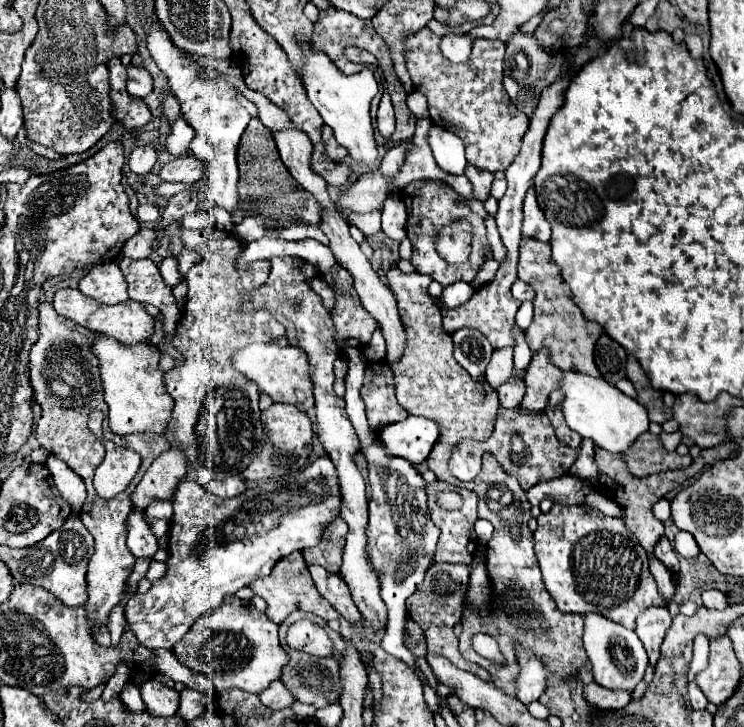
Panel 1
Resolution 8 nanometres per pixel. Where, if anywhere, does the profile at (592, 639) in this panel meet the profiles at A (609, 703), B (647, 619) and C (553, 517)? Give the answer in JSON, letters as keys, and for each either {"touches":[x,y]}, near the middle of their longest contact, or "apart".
{"A":{"touches":[611,689]},"B":{"touches":[643,646]},"C":{"touches":[609,619]}}

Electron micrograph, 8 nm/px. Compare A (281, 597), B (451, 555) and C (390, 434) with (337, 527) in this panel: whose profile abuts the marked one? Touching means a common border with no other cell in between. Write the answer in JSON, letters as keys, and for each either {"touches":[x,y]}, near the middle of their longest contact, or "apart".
{"A":{"touches":[303,558]},"B":"apart","C":"apart"}

